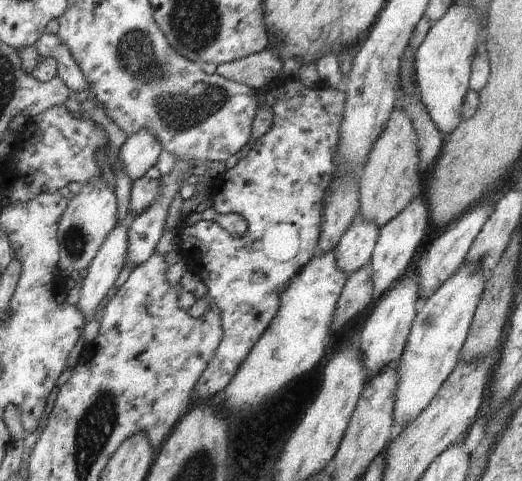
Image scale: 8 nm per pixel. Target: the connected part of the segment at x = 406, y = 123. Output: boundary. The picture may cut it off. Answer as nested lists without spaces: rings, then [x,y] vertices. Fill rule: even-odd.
[[[394,108],[361,173],[358,191],[360,215],[378,229],[384,227],[412,203],[419,192],[420,178],[418,136],[410,117],[402,109]]]

